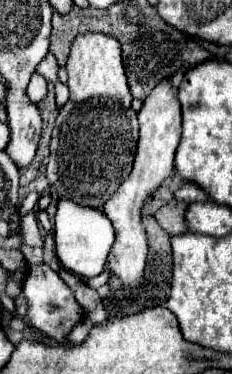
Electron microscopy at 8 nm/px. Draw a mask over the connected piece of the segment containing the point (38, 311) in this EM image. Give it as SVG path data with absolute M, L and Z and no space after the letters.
M48 263L30 265L22 283L22 295L28 303L28 311L24 321L38 327L44 335L56 339L56 343L68 343L68 333L84 319L84 309L76 301L74 291L56 275L56 271Z

